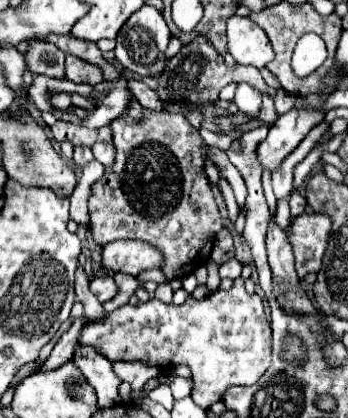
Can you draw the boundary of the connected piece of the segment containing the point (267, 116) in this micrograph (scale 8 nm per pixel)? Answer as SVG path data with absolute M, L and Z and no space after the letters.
M263 95L263 105L261 105L261 111L259 111L257 119L263 121L263 123L267 123L267 125L277 121L277 111L275 111L275 107L273 107L273 99L271 99L269 95Z

